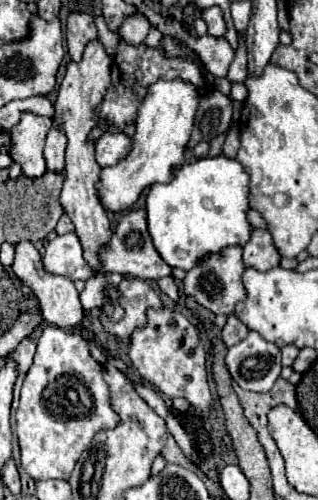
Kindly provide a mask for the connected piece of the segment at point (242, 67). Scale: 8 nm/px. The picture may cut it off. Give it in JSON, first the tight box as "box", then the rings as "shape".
{"box":[228,35,247,83],"shape":[[[242,35],[240,37],[240,45],[238,45],[238,51],[236,51],[236,57],[230,65],[230,71],[228,71],[228,79],[230,81],[238,81],[244,83],[247,77],[247,48],[246,48],[246,37]]]}

